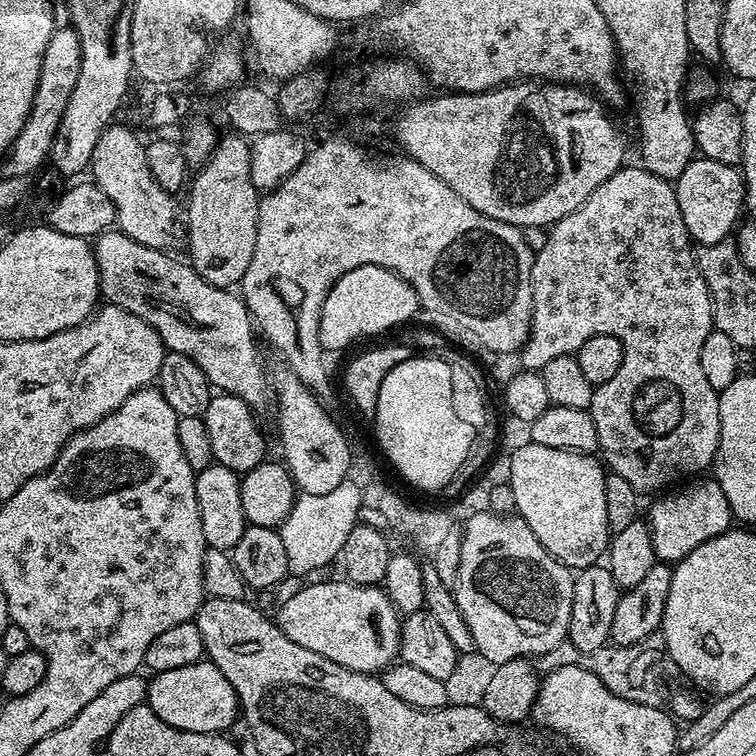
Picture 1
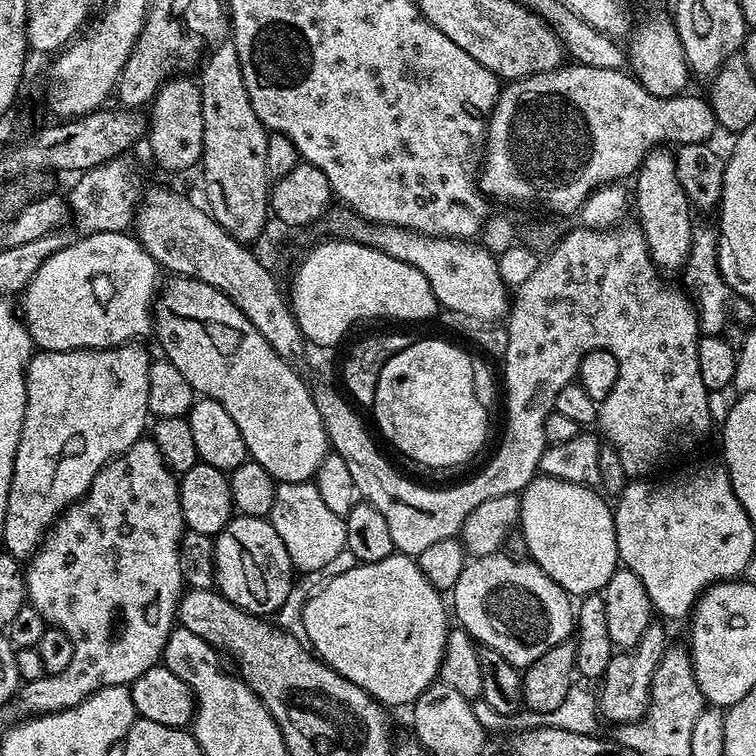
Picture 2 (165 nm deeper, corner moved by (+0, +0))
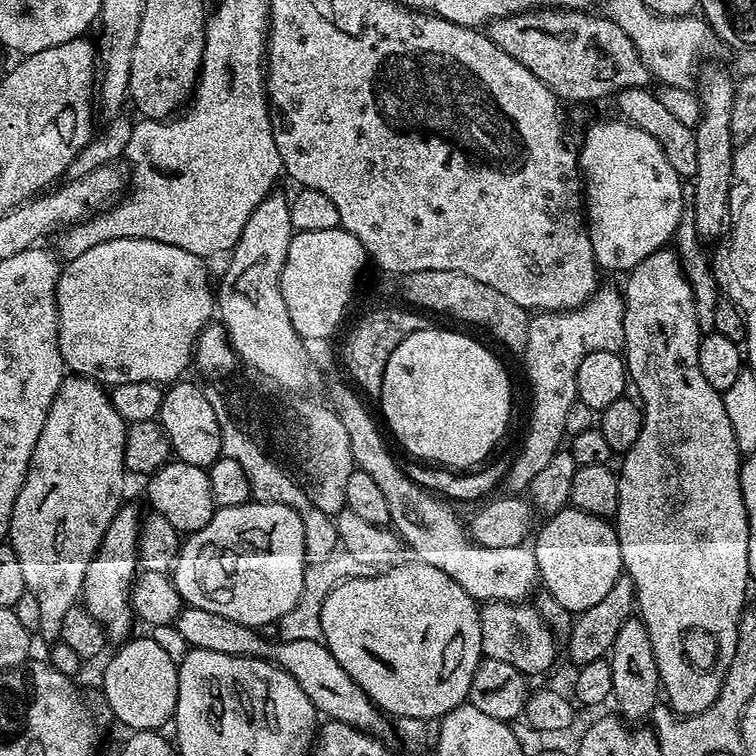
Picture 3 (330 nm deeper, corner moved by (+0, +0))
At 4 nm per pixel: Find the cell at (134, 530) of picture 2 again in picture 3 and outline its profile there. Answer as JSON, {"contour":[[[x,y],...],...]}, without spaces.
{"contour":[[[125,503],[110,522],[104,540],[86,570],[82,604],[99,622],[109,641],[124,642],[133,635],[132,585],[138,575],[141,523],[142,512],[139,512],[134,505]]]}

